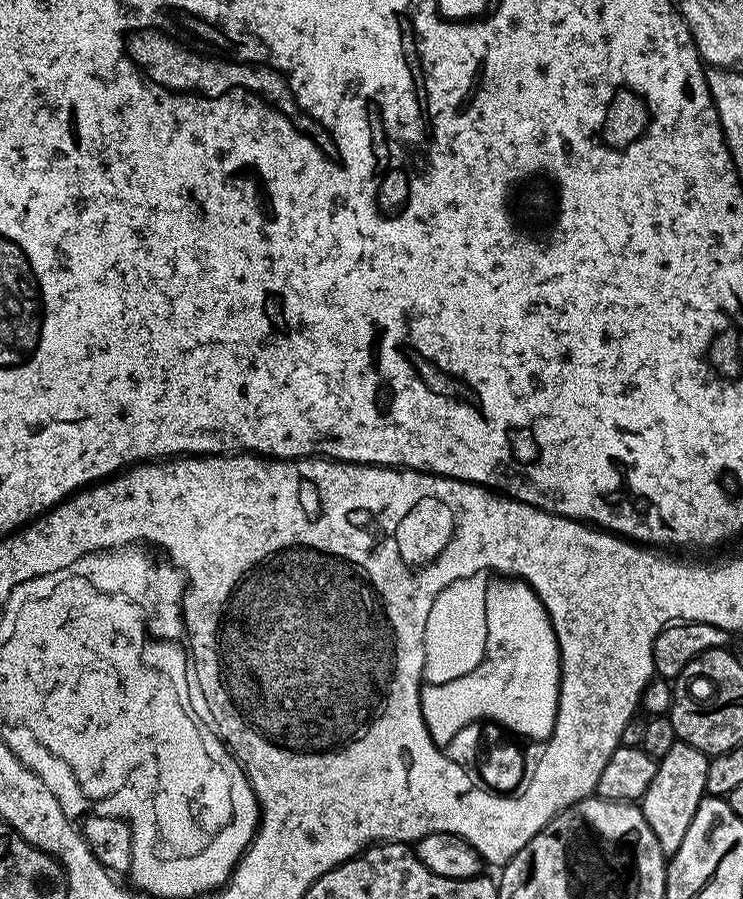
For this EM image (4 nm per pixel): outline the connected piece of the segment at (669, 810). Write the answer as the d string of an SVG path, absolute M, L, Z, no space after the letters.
M678 742L670 754L666 754L657 763L654 782L650 782L650 790L646 790L642 801L642 811L665 857L671 858L678 846L682 846L682 838L686 838L686 830L690 830L690 822L706 795L704 787L708 762L709 757L703 752Z

